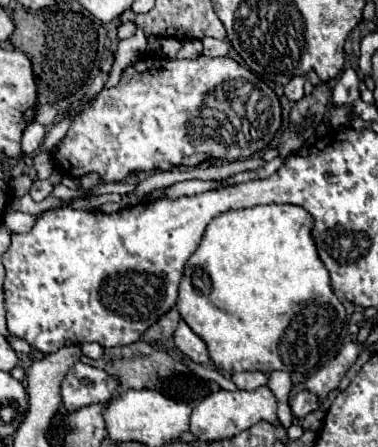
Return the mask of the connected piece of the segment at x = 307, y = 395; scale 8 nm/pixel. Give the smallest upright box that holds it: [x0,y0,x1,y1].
[290,390,322,418]

